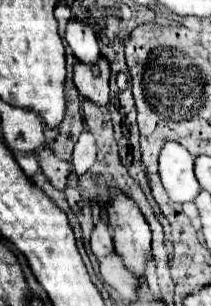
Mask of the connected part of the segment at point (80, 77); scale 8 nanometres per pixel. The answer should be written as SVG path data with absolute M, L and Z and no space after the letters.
M104 56L94 66L82 62L74 66L74 84L78 92L100 108L108 106L108 96L110 96L108 78L110 78L110 66Z

